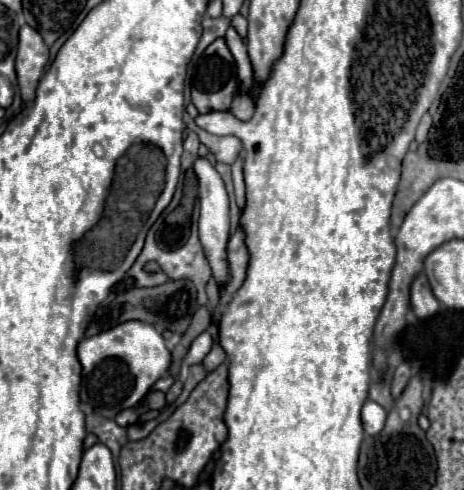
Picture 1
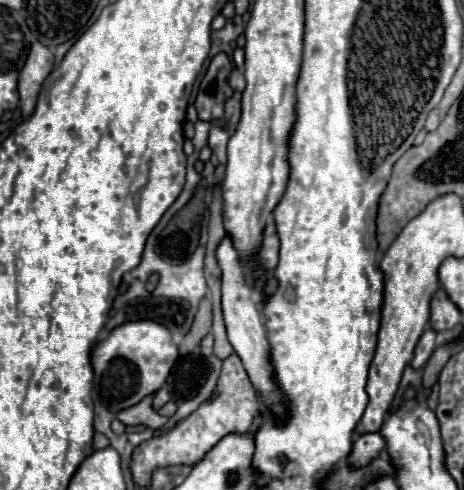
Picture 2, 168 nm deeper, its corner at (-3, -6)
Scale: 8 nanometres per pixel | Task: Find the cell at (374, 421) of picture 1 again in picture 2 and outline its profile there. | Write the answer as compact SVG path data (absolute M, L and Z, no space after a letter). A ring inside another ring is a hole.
M370 433L370 435L360 435L354 439L352 451L348 455L348 463L352 467L366 467L370 465L380 451L384 449L384 439L380 437L380 433Z

